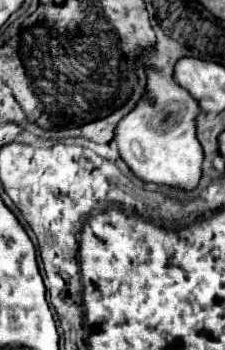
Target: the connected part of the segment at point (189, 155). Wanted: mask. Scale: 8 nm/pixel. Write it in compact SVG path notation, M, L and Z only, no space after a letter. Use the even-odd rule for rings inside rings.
M165 72L147 74L147 94L115 128L115 142L123 162L143 182L179 190L195 190L203 174L203 148L195 136L197 102Z

